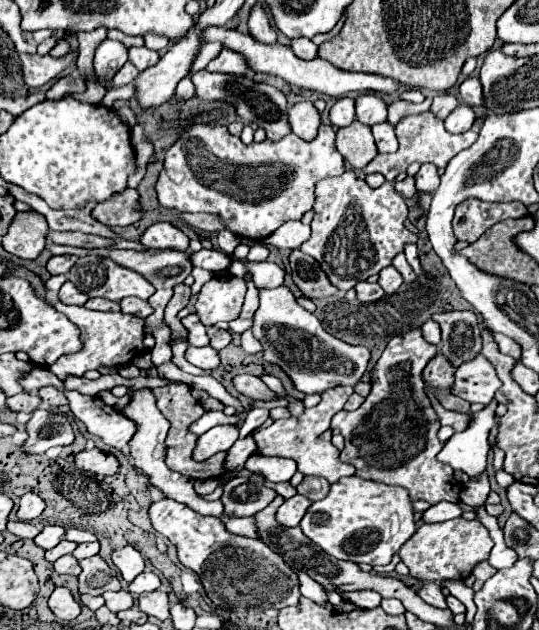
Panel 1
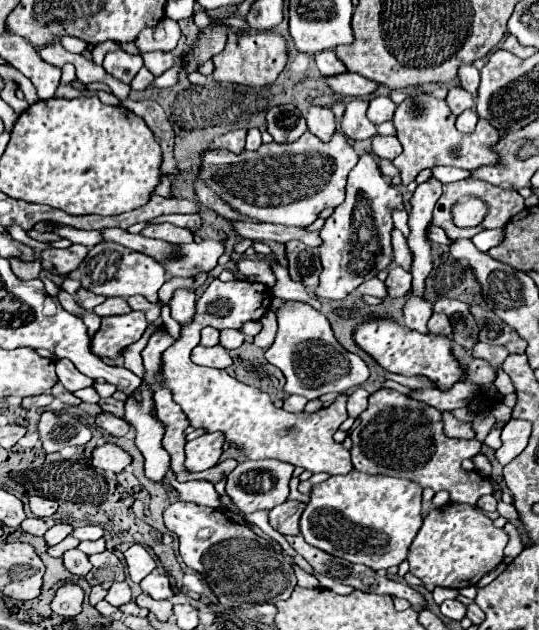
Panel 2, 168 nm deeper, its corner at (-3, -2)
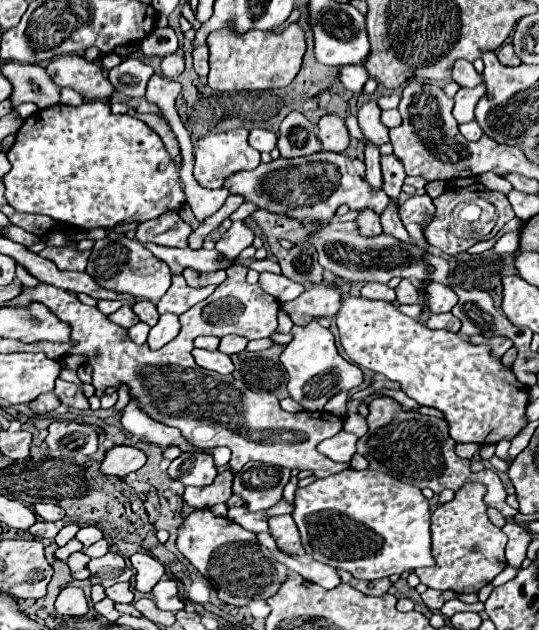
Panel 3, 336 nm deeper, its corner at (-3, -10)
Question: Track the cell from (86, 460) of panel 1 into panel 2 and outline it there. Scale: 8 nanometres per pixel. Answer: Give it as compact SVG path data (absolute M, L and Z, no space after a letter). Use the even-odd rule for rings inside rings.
M103 444L93 450L93 466L107 472L121 472L131 464L131 454L115 444Z

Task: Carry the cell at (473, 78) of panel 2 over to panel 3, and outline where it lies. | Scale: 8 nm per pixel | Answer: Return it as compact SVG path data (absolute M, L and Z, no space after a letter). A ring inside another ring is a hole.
M457 60L457 64L453 66L453 80L461 88L475 88L477 84L481 84L481 76L475 72L473 64L467 60Z

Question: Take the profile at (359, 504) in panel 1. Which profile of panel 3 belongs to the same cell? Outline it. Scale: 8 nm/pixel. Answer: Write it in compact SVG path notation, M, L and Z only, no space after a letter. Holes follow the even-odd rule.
M373 470L339 472L295 492L293 520L301 532L305 552L327 566L347 570L359 580L379 580L391 574L413 572L421 566L431 566L429 558L429 500L419 488L393 480L389 474Z

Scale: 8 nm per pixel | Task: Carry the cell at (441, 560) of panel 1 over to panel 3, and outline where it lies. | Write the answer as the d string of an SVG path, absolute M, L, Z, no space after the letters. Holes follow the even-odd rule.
M465 484L465 488L455 492L455 498L451 502L441 504L431 514L431 556L435 564L433 568L425 568L425 572L415 572L421 584L435 590L453 590L455 594L479 592L507 566L507 536L501 532L501 528L493 526L487 520L483 494L485 486Z

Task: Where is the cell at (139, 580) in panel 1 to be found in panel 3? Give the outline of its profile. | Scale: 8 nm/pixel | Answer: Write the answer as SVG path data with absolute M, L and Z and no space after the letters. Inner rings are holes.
M159 580L153 590L153 600L157 604L157 608L161 610L169 610L169 612L179 612L183 610L183 602L177 598L177 582L175 580Z

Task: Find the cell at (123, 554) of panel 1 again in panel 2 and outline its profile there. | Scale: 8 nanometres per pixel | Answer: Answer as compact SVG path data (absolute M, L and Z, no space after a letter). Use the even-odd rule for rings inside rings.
M133 544L125 552L125 560L127 560L127 570L129 570L129 576L133 582L141 582L147 574L151 574L155 570L153 556L141 544Z

